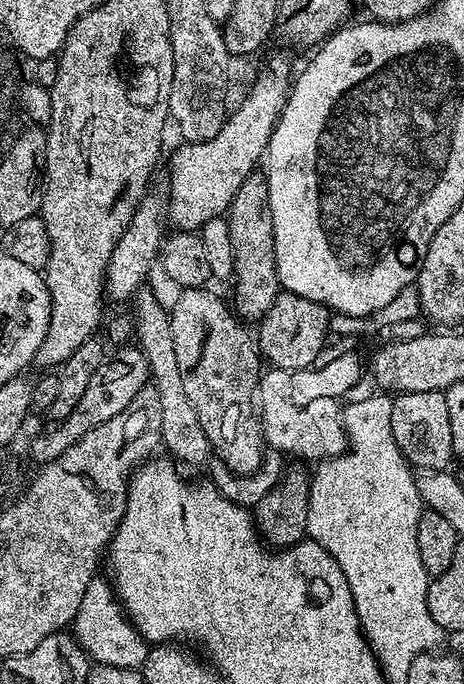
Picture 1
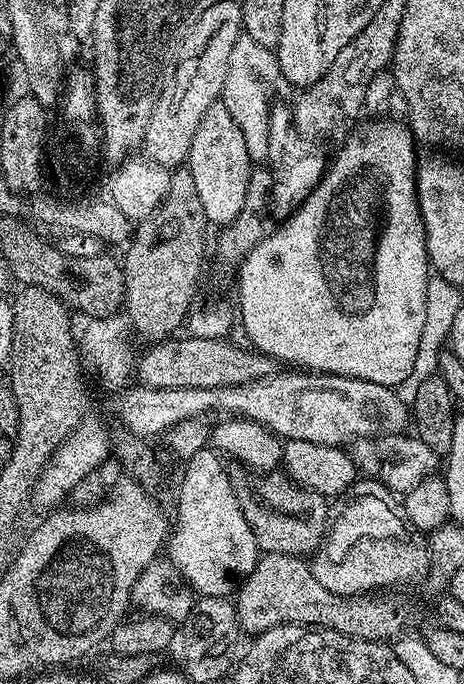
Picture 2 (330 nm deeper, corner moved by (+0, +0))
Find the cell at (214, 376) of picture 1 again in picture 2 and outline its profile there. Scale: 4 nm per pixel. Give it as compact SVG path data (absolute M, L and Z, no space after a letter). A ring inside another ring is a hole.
M284 474L262 485L260 492L268 504L260 500L252 500L248 504L247 501L243 510L246 522L250 522L250 530L254 530L254 538L261 553L277 552L301 558L315 553L326 536L324 523L328 520L328 512L324 509L325 497L315 490L301 488Z

